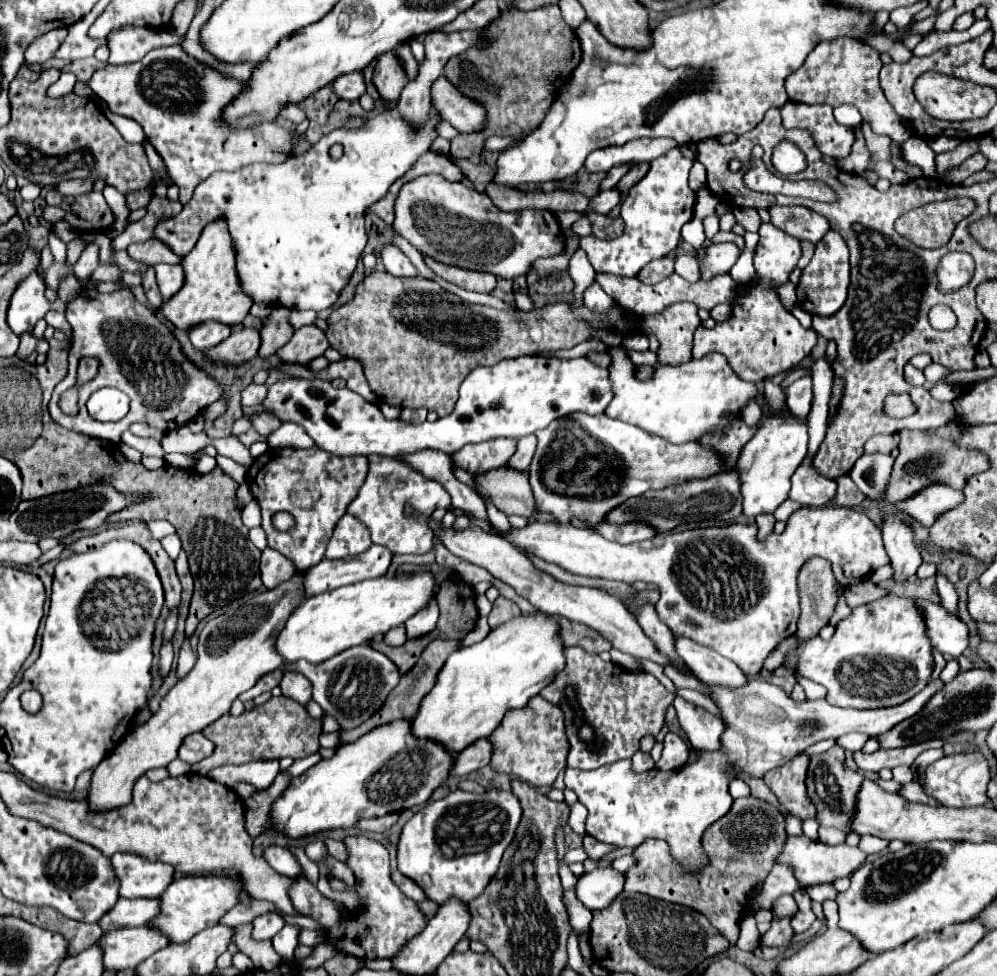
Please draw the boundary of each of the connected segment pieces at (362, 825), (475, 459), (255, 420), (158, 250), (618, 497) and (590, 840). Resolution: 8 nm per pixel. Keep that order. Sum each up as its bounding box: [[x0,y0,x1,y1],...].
[[357,813,399,833],[451,439,515,473],[249,413,281,437],[127,239,181,265],[529,413,725,523],[583,835,615,859]]

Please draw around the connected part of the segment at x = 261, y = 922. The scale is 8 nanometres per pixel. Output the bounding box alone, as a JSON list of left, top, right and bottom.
[253,913,285,939]

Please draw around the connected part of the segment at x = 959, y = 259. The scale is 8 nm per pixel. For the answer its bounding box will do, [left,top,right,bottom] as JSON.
[935,251,974,295]

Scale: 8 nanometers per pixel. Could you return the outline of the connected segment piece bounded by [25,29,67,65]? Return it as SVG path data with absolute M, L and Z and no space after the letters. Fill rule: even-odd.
M55 29L55 31L49 31L47 35L41 35L41 39L37 37L25 51L25 61L31 63L31 65L41 65L45 63L47 59L53 57L55 49L61 45L61 41L65 39L67 35L67 29Z

